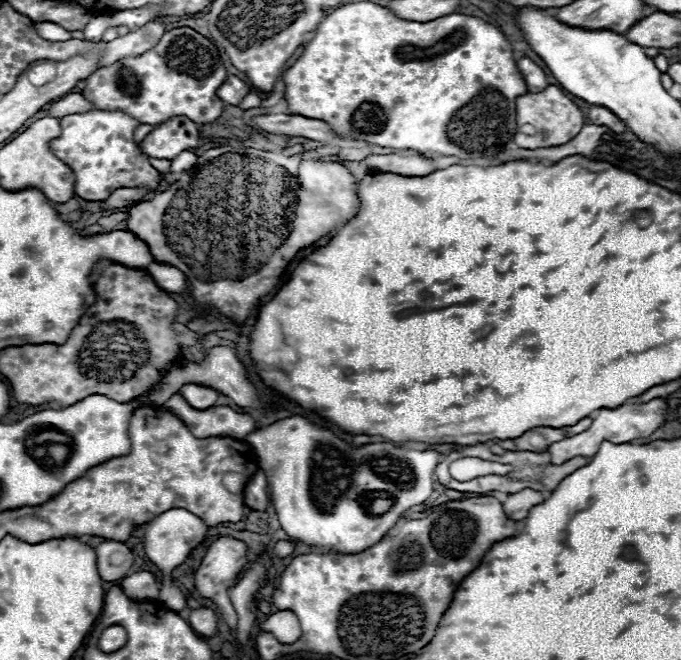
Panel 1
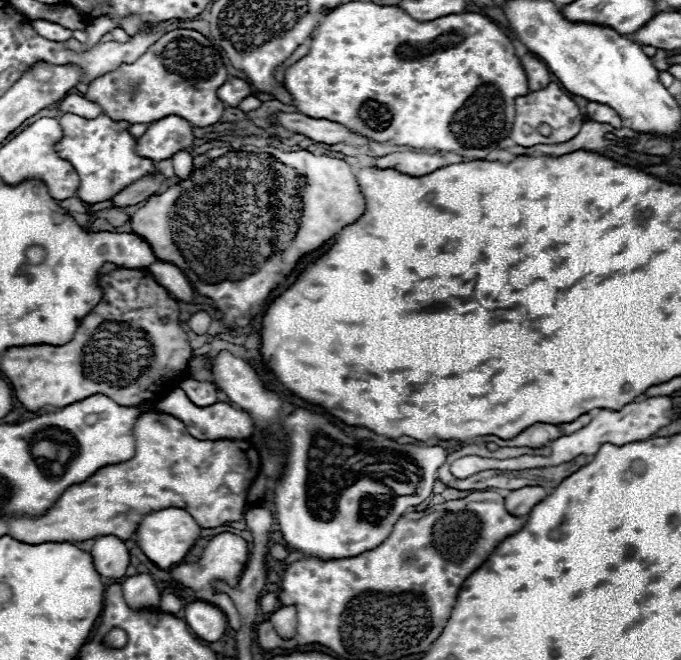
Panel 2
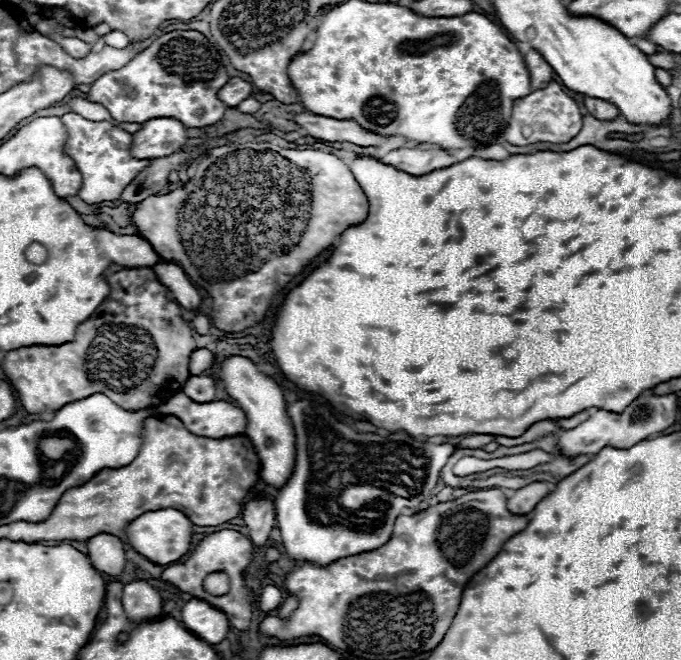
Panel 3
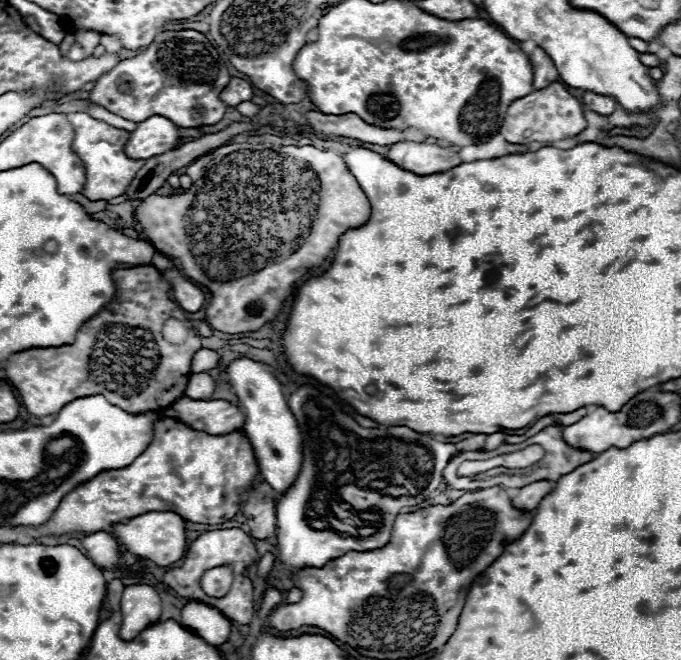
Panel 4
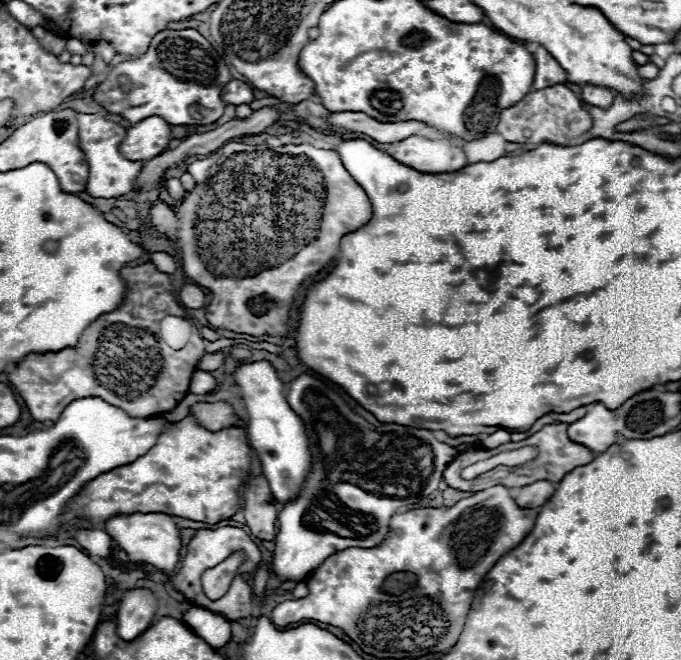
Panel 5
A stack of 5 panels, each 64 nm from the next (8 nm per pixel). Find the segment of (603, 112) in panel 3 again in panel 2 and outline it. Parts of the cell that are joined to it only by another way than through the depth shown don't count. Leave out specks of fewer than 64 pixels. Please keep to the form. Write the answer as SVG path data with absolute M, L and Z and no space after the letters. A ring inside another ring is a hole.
M588 102L586 110L588 110L588 118L590 118L590 120L602 122L602 124L612 124L614 128L622 128L620 116L618 116L610 106L598 104L598 102Z

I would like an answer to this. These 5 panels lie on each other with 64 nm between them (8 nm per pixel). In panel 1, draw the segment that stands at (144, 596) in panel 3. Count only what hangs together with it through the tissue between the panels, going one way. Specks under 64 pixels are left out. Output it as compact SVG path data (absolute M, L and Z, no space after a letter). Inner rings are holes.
M136 572L132 576L127 576L122 582L122 590L126 596L136 596L138 600L142 600L144 596L150 596L152 600L158 598L158 584L156 584L156 578L152 572Z

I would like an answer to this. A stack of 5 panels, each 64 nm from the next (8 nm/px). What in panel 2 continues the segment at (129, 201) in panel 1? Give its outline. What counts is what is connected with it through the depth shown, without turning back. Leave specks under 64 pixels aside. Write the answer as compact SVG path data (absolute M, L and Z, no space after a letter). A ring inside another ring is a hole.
M156 172L156 176L144 176L144 178L140 178L140 180L136 180L134 184L126 186L124 190L120 190L120 192L112 198L112 202L114 202L114 206L118 206L118 208L138 204L138 202L142 202L144 198L156 194L158 188L160 188L160 184L162 184L162 180L164 180L164 176L162 176L160 172Z

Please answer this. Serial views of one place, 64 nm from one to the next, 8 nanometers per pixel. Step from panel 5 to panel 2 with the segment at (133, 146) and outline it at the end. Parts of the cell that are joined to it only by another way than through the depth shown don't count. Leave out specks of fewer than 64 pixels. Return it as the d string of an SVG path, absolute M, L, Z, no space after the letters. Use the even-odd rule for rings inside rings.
M166 116L148 124L146 134L136 140L136 152L144 158L166 160L194 142L194 126L180 116Z

